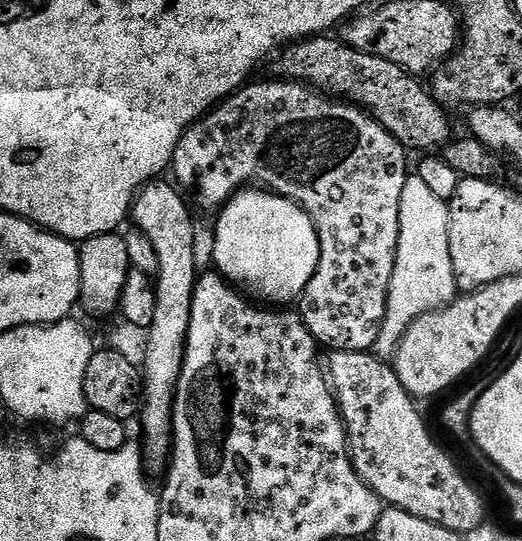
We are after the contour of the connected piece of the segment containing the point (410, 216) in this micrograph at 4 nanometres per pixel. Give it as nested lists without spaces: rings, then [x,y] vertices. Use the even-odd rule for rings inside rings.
[[[417,174],[407,175],[404,194],[400,194],[400,238],[396,250],[396,266],[388,286],[386,321],[378,335],[377,355],[393,357],[400,338],[416,318],[443,308],[459,291],[452,270],[452,250],[448,250],[447,201],[439,198]]]

